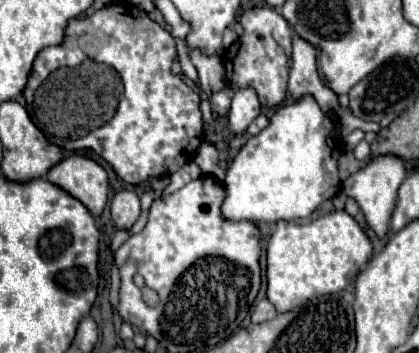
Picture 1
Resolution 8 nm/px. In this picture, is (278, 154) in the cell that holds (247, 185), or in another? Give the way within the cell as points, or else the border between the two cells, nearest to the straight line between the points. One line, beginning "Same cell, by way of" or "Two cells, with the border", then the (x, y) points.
Same cell, by way of (248, 179)

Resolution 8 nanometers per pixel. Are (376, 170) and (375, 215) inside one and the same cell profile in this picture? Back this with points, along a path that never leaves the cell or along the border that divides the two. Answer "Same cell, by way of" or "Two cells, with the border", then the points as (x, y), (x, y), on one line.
Same cell, by way of (381, 213)

